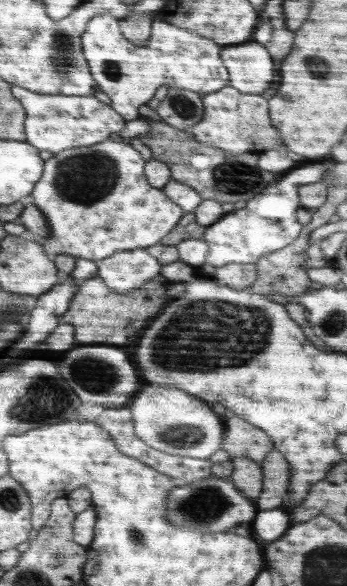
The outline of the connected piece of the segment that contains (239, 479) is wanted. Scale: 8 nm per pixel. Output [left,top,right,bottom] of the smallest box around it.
[229,456,262,502]

